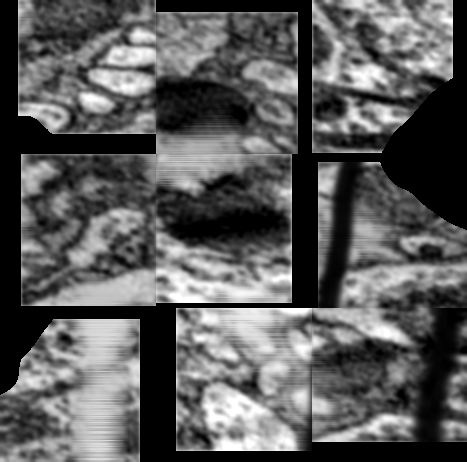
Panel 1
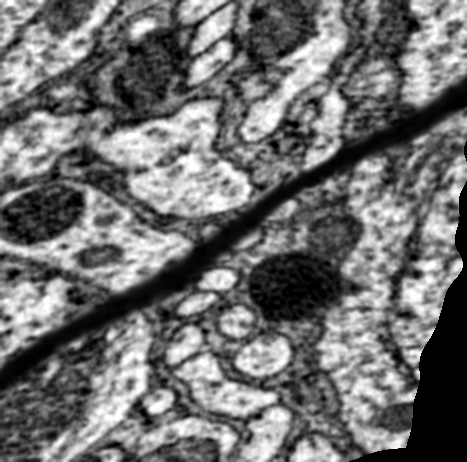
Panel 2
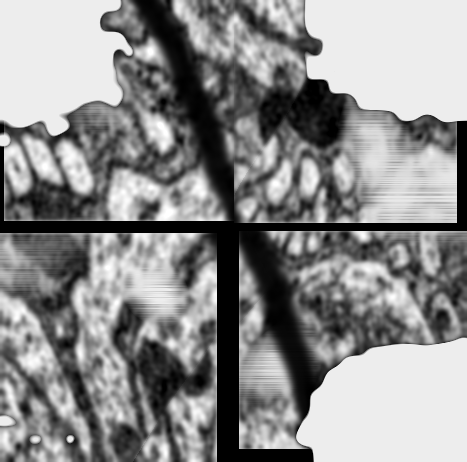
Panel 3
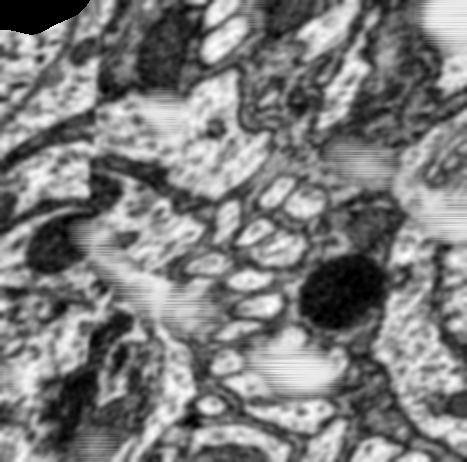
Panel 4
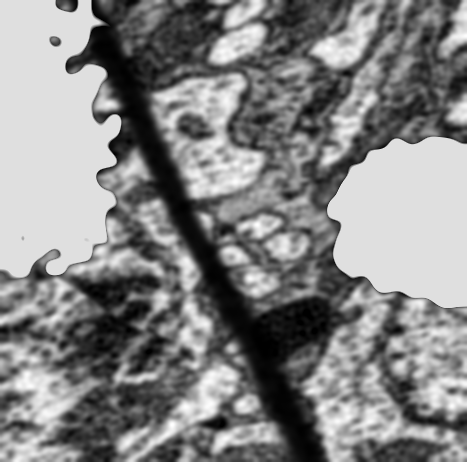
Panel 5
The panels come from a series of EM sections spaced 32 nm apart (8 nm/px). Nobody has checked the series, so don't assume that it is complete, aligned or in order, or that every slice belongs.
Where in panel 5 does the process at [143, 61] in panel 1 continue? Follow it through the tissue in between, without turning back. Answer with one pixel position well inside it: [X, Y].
[251, 8]

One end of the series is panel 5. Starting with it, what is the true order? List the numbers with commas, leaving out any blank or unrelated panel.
5, 4, 3, 2, 1

